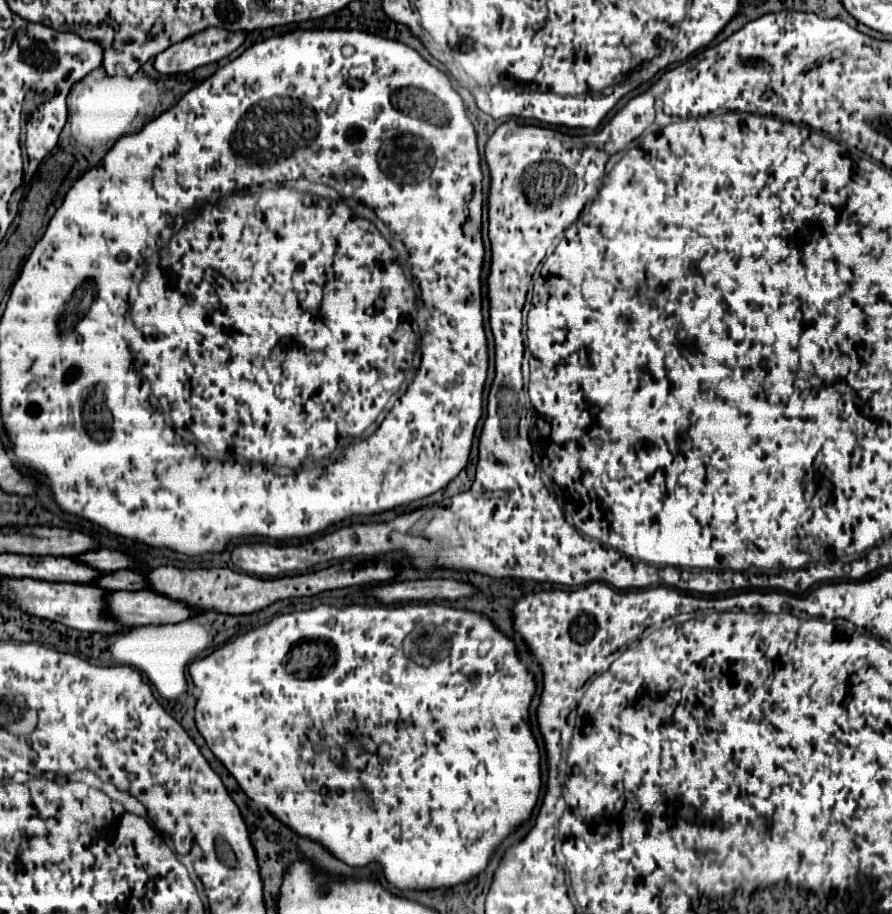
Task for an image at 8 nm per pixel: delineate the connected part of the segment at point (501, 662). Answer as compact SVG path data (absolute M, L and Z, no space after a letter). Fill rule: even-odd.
M422 602L398 604L396 606L383 606L382 604L381 606L369 606L368 604L363 604L345 606L345 608L317 606L317 608L307 610L307 612L293 612L293 614L287 614L287 616L275 616L268 622L254 627L251 629L251 632L239 636L237 640L227 642L225 646L217 648L213 654L195 660L195 662L189 666L189 674L191 674L193 682L195 682L195 686L201 688L201 694L199 694L199 700L197 700L197 706L195 706L195 722L197 722L197 728L199 728L199 732L203 734L203 738L205 738L207 746L211 748L211 752L213 752L213 754L225 764L225 768L235 776L235 780L237 780L239 786L245 790L245 794L247 794L253 802L265 806L275 818L279 818L281 822L285 822L285 824L287 824L291 830L295 830L297 834L309 836L309 838L313 838L313 840L321 842L325 848L329 848L329 850L331 850L337 858L341 858L345 864L349 864L349 866L365 866L365 864L369 864L369 862L379 862L379 864L385 868L385 878L387 878L387 882L395 884L399 890L427 890L427 888L439 888L439 886L445 886L445 888L447 888L447 886L455 886L455 884L461 884L461 882L471 880L473 876L477 876L479 872L485 870L485 866L487 866L487 862L489 862L489 856L491 856L491 852L495 850L495 846L501 844L501 840L503 840L515 826L519 826L521 822L525 822L525 820L531 816L533 806L535 806L535 802L537 802L537 796L539 796L539 790L541 790L539 748L537 748L537 742L535 742L535 738L533 738L533 734L531 734L531 730L529 730L529 722L527 722L527 720L529 720L529 702L531 702L533 692L535 692L535 680L533 680L533 676L529 674L529 670L525 668L525 664L517 658L517 654L515 654L515 644L513 644L509 638L505 638L505 636L503 636L485 616L481 616L481 614L445 608L445 605L442 604L423 604ZM431 622L433 622L435 626L447 626L447 632L451 634L451 642L453 642L451 654L449 654L443 662L437 662L437 664L433 664L433 666L417 666L411 658L407 658L407 656L403 654L403 646L401 646L401 644L403 644L405 636L407 636L413 628L417 628L417 626L421 626L421 624L431 624ZM483 640L491 640L493 646L491 646L489 654L481 658L481 656L477 654L477 648L479 648L479 644L481 644ZM353 738L357 738L357 740L359 740L359 746L361 746L361 748L359 748L361 760L357 760L357 764L355 764L355 768L357 768L359 774L361 774L361 780L359 780L361 784L355 786L355 788L345 786L345 770L337 768L337 762L339 762L339 760L345 760L345 744L349 744ZM313 746L319 746L321 752L313 754L313 750L311 750Z

